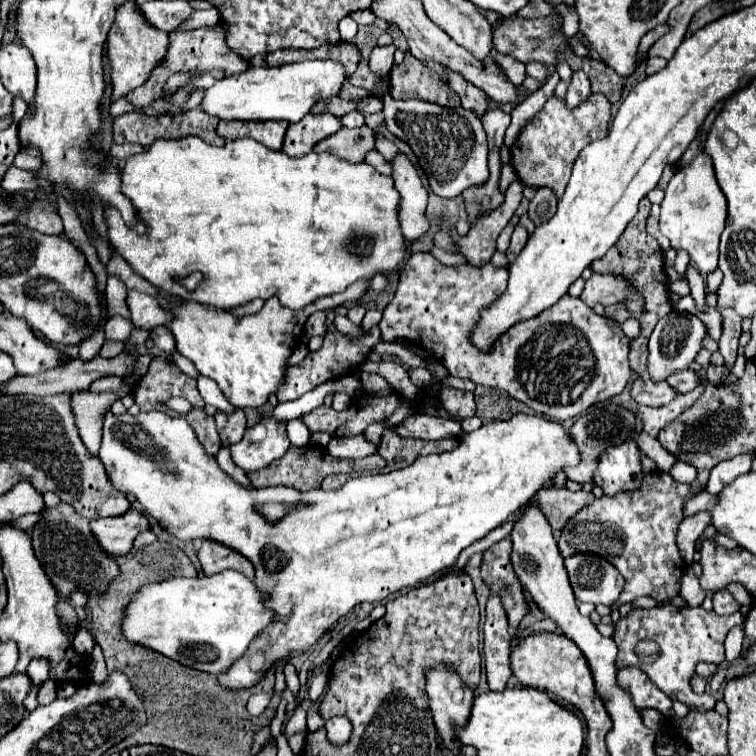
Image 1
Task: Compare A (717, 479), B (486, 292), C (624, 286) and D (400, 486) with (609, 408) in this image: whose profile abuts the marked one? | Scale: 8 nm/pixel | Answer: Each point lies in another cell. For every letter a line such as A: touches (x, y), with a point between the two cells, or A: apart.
A: apart
B: touches (593, 404)
C: apart
D: touches (578, 450)

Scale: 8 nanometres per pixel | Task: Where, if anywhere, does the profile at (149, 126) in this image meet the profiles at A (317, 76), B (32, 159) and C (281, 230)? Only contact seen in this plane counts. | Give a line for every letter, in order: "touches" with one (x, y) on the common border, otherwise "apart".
A: touches (208, 113)
B: apart
C: touches (188, 136)

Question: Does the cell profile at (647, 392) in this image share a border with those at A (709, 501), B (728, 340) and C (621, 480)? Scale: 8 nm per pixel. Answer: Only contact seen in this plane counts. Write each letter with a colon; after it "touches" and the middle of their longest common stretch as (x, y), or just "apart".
A: apart
B: apart
C: apart

